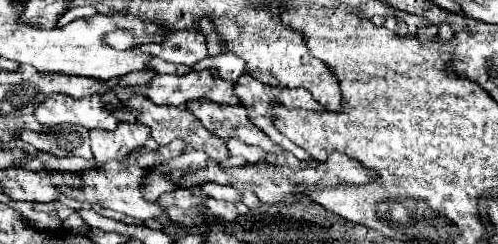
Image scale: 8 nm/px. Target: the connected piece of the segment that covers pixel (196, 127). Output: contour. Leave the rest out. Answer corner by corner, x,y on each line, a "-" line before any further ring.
134,96
130,102
128,102
128,122
140,122
140,124
146,124
150,130
152,130
152,138
156,140
158,146
168,146
172,140
180,138
184,140
188,146
196,148
196,150
202,150
206,152
212,160
216,162
224,162
230,154
228,154
228,148
226,148
226,142
222,138
216,138
210,130
206,130
202,126
202,122
192,114
188,112
186,108
178,108
178,106
158,106
158,104
152,104
148,98
144,96

